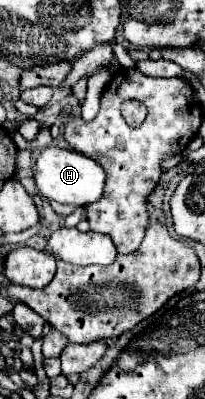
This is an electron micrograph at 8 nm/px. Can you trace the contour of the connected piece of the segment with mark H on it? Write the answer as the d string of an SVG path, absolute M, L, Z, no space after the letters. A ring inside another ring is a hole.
M53 145L53 147L43 149L35 163L35 185L41 191L41 195L47 197L49 201L85 207L85 205L97 203L103 197L105 171L97 161L93 161L77 151Z

